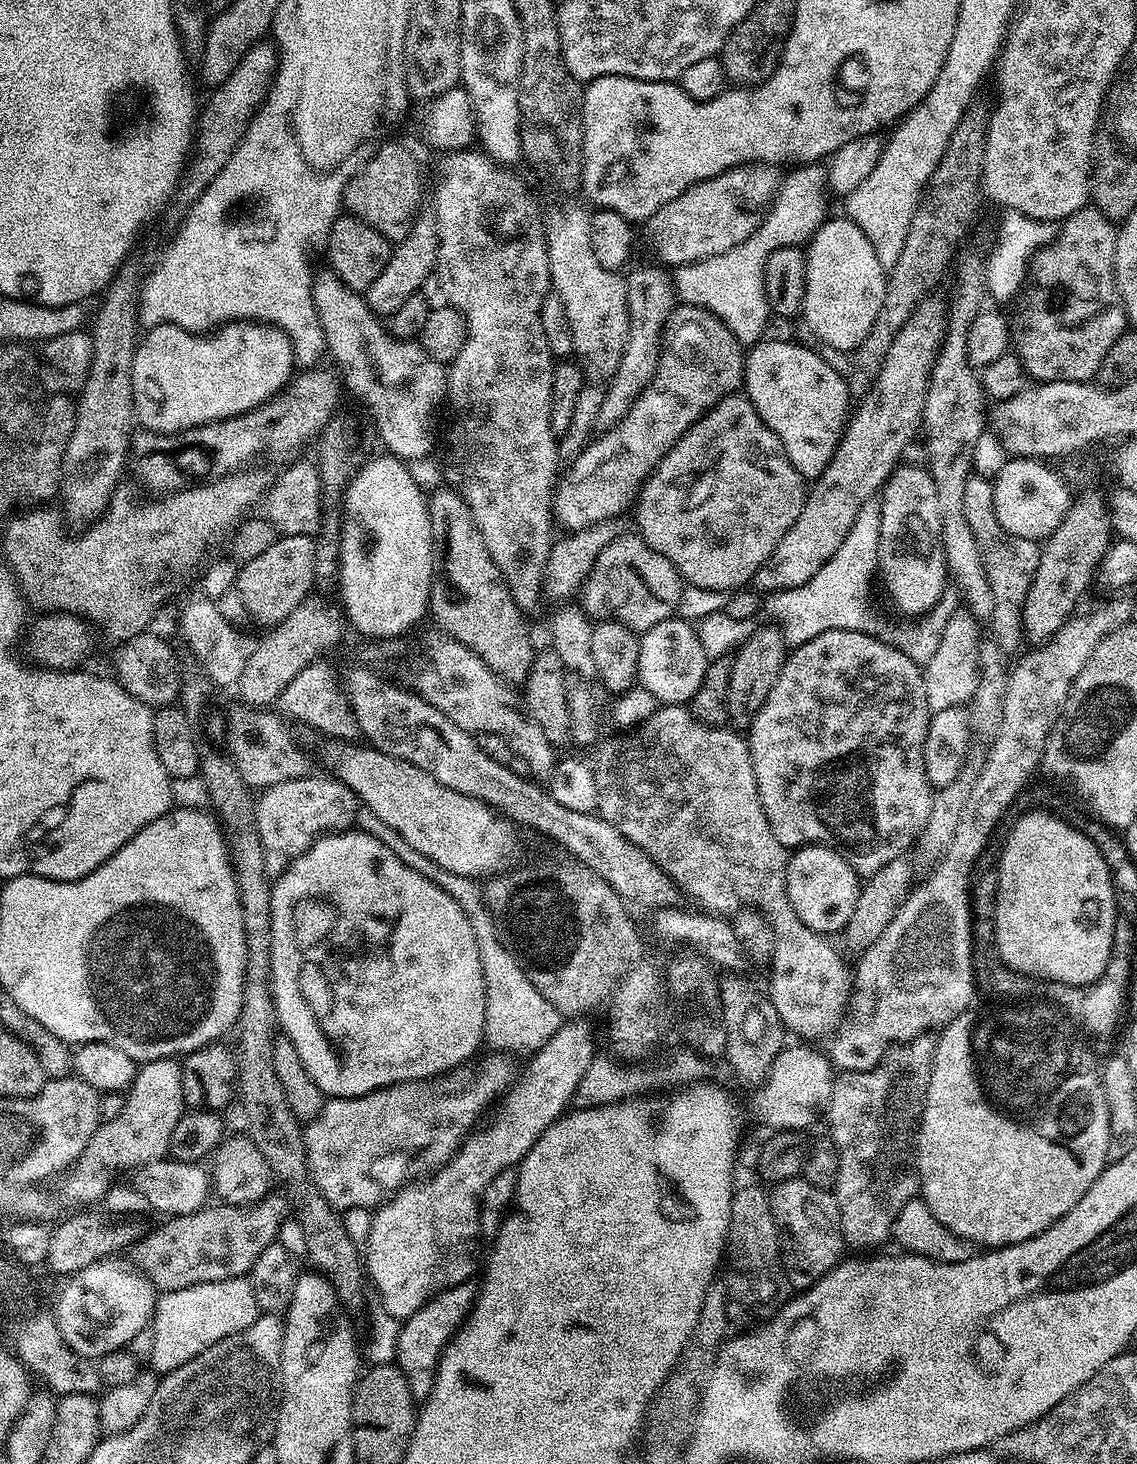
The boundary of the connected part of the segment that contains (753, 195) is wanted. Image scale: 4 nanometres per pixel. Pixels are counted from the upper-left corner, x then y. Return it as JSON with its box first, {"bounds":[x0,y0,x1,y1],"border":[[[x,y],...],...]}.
{"bounds":[646,164,782,266],"border":[[[739,164],[736,168],[690,186],[685,192],[678,194],[678,198],[666,202],[666,206],[659,208],[646,222],[652,248],[656,251],[655,259],[664,266],[693,264],[738,246],[746,238],[750,238],[750,234],[754,234],[768,205],[779,192],[781,183],[782,172],[775,164]]]}

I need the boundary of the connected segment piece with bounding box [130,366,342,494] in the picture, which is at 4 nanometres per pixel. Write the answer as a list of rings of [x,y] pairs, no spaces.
[[[312,366],[300,370],[288,381],[286,387],[277,392],[271,400],[267,400],[251,412],[240,416],[231,416],[229,420],[215,420],[213,424],[199,424],[197,428],[187,428],[185,432],[150,432],[136,430],[131,433],[130,472],[137,476],[152,494],[178,492],[197,482],[204,482],[213,474],[227,474],[237,471],[256,451],[266,452],[270,457],[284,456],[287,452],[296,452],[312,435],[319,433],[324,425],[333,419],[332,411],[340,400],[342,380],[335,367],[320,368]]]

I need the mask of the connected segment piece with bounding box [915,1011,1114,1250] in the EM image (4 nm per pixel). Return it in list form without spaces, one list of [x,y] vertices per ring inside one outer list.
[[[971,1011],[958,1013],[950,1023],[939,1029],[936,1036],[936,1053],[930,1074],[930,1086],[924,1099],[924,1112],[920,1116],[920,1126],[916,1133],[916,1175],[920,1178],[919,1199],[924,1200],[926,1206],[930,1206],[930,1214],[934,1214],[934,1218],[938,1218],[938,1222],[942,1222],[942,1226],[946,1226],[946,1230],[950,1230],[954,1235],[991,1250],[1006,1248],[1010,1244],[1034,1238],[1045,1232],[1054,1222],[1058,1222],[1058,1218],[1062,1218],[1068,1213],[1078,1202],[1078,1198],[1082,1198],[1082,1194],[1086,1194],[1086,1190],[1090,1190],[1090,1186],[1094,1186],[1094,1182],[1109,1163],[1108,1147],[1114,1144],[1114,1137],[1110,1130],[1106,1090],[1100,1092],[1100,1085],[1096,1084],[1092,1077],[1076,1077],[1064,1084],[1060,1090],[1058,1102],[1051,1109],[1051,1115],[1047,1117],[1047,1121],[1040,1127],[1040,1132],[1024,1132],[1024,1128],[1012,1128],[1012,1124],[1004,1124],[1004,1120],[1000,1120],[1000,1116],[992,1116],[992,1112],[988,1112],[988,1108],[984,1108],[984,1104],[980,1104],[980,1092],[976,1092],[976,1084],[972,1084],[972,1068],[968,1068],[968,1020],[972,1015]]]

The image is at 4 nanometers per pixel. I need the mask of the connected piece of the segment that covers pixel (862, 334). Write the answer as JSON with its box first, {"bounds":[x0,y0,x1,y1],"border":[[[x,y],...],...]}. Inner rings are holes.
{"bounds":[802,218,886,353],"border":[[[841,218],[841,220],[825,219],[820,225],[820,229],[813,234],[810,243],[806,248],[808,257],[808,265],[806,266],[806,298],[804,299],[804,310],[802,320],[808,323],[808,328],[821,340],[824,344],[829,344],[836,352],[851,353],[862,342],[862,338],[866,338],[866,334],[870,334],[870,326],[874,326],[874,318],[878,315],[878,310],[882,306],[882,298],[884,297],[884,282],[886,279],[886,269],[878,262],[878,254],[874,254],[874,246],[870,246],[870,238],[866,238],[866,234],[862,234],[862,230],[852,220]]]}

